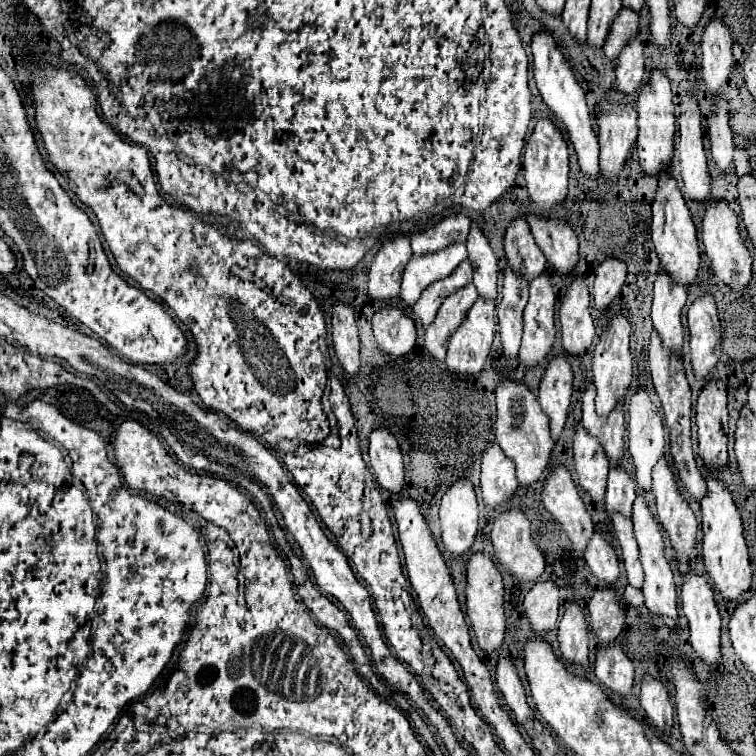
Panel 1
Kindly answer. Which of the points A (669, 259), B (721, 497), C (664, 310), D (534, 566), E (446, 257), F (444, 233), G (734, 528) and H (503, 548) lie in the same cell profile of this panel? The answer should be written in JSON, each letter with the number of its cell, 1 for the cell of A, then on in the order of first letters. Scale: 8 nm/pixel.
{"A":1,"B":2,"C":3,"D":4,"E":5,"F":6,"G":2,"H":4}

